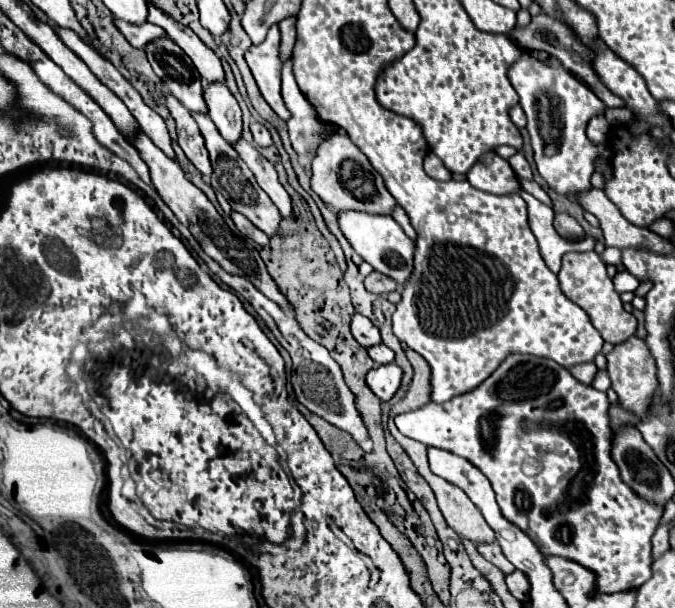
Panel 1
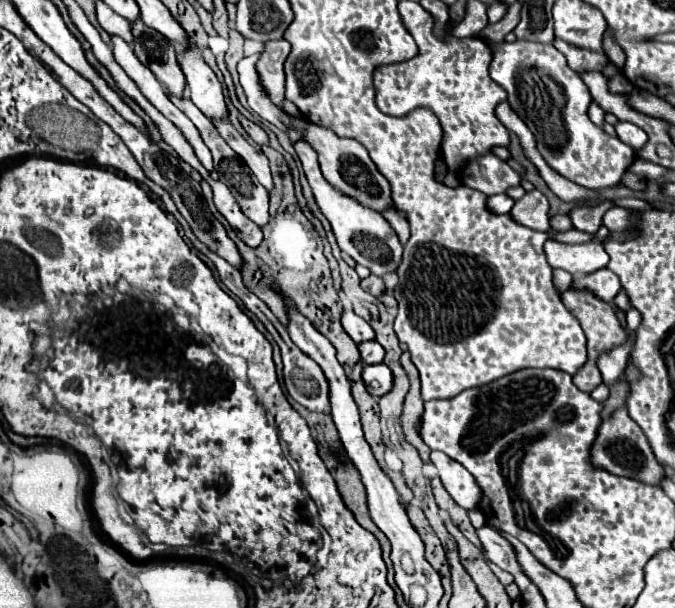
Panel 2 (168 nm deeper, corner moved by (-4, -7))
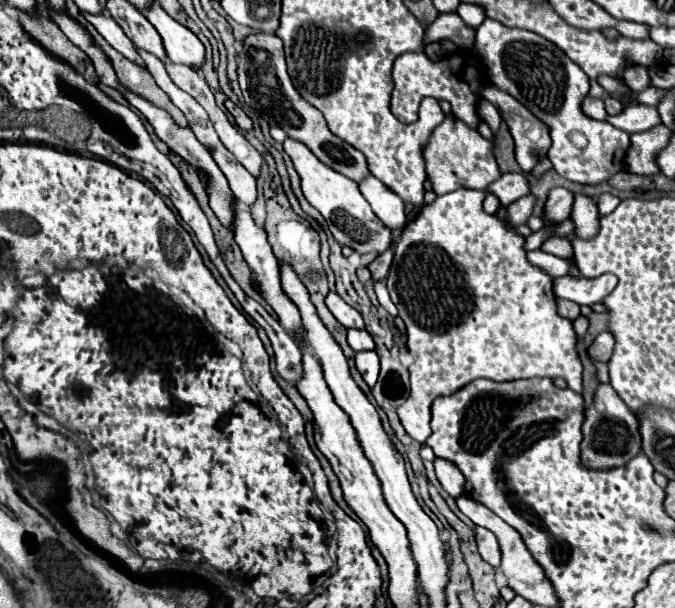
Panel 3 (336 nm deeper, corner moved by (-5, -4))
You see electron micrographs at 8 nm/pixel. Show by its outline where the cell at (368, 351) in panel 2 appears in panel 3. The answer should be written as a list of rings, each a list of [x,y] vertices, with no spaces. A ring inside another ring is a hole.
[[[350,328],[350,330],[348,330],[348,344],[354,348],[354,352],[374,350],[374,340],[372,340],[372,336],[370,336],[366,330]]]

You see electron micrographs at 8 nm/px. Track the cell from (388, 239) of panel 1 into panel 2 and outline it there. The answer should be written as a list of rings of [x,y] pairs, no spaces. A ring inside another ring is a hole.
[[[297,141],[295,151],[297,151],[297,157],[303,163],[303,171],[305,171],[305,177],[309,181],[311,189],[313,189],[315,201],[317,201],[321,213],[329,219],[329,223],[333,227],[333,233],[335,233],[335,239],[337,239],[337,245],[341,247],[341,251],[349,253],[359,265],[367,267],[373,275],[385,277],[387,273],[397,273],[401,257],[403,257],[403,245],[399,243],[399,237],[395,235],[395,231],[391,231],[391,225],[387,225],[383,215],[377,213],[377,211],[371,211],[369,207],[355,203],[355,199],[351,199],[351,197],[339,193],[337,189],[333,189],[323,179],[315,149],[307,141]]]

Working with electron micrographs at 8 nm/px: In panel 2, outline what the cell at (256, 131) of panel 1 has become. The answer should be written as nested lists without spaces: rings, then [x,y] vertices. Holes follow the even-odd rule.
[[[241,117],[241,123],[243,123],[243,127],[245,127],[245,131],[247,131],[247,135],[255,141],[255,143],[259,143],[259,145],[265,145],[265,143],[269,143],[269,137],[267,137],[267,133],[257,125],[257,123],[253,123],[253,121],[249,121],[249,119],[245,119],[245,117]]]

